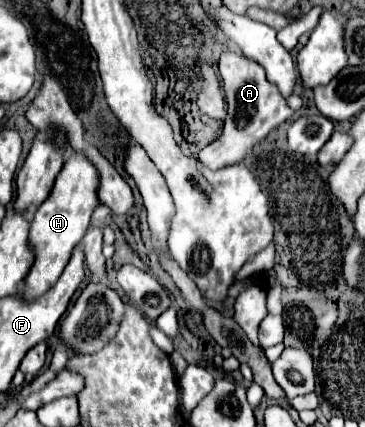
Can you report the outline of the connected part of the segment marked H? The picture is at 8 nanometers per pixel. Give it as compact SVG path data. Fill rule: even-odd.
M75 152L75 154L71 154L71 158L67 158L65 166L61 168L61 172L55 180L55 186L53 186L49 198L39 206L39 210L35 212L35 218L31 222L29 244L33 248L35 260L31 264L29 274L25 276L25 284L19 292L23 296L23 300L33 302L45 290L49 290L61 276L63 268L67 266L67 262L71 258L73 248L85 236L91 214L99 202L97 200L97 182L99 182L97 170L85 156Z

